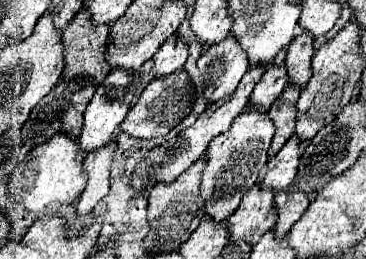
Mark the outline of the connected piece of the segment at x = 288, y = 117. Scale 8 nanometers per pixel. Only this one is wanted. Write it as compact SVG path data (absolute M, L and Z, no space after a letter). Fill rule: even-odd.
M287 85L285 91L279 95L279 99L271 105L271 109L269 109L269 119L271 119L273 125L275 125L275 135L273 135L269 153L277 153L277 151L283 147L283 143L287 143L287 139L293 135L295 115L297 115L295 103L297 103L297 99L299 99L299 93L301 93L299 87Z

